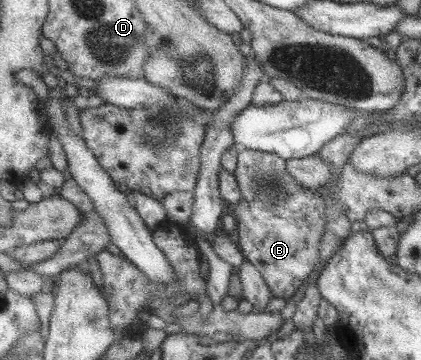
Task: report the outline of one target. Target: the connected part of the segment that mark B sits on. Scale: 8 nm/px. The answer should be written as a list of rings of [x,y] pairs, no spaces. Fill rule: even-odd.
[[[240,147],[234,176],[235,179],[237,179],[237,183],[239,183],[241,196],[236,206],[233,206],[231,209],[229,209],[229,211],[236,219],[235,231],[239,233],[239,240],[237,243],[242,250],[243,256],[245,256],[246,260],[253,264],[253,266],[255,266],[255,268],[263,275],[263,278],[269,285],[273,296],[288,300],[296,294],[298,288],[301,286],[301,284],[303,284],[303,282],[305,282],[309,274],[314,271],[318,261],[320,260],[320,246],[324,234],[326,233],[326,222],[328,221],[328,218],[326,215],[326,202],[323,200],[323,197],[320,197],[320,194],[317,191],[306,189],[305,187],[301,186],[301,184],[297,184],[297,180],[293,180],[293,176],[287,172],[285,164],[286,160],[280,156],[277,156],[276,154]],[[299,200],[303,200],[303,202],[307,202],[307,200],[309,200],[309,202],[311,202],[311,212],[307,210],[307,206],[305,206],[305,208],[301,208],[299,212],[289,212],[289,214],[287,214],[287,212],[281,212],[281,210],[287,210],[287,204],[289,204],[289,206],[293,206],[291,202],[299,202]]]

